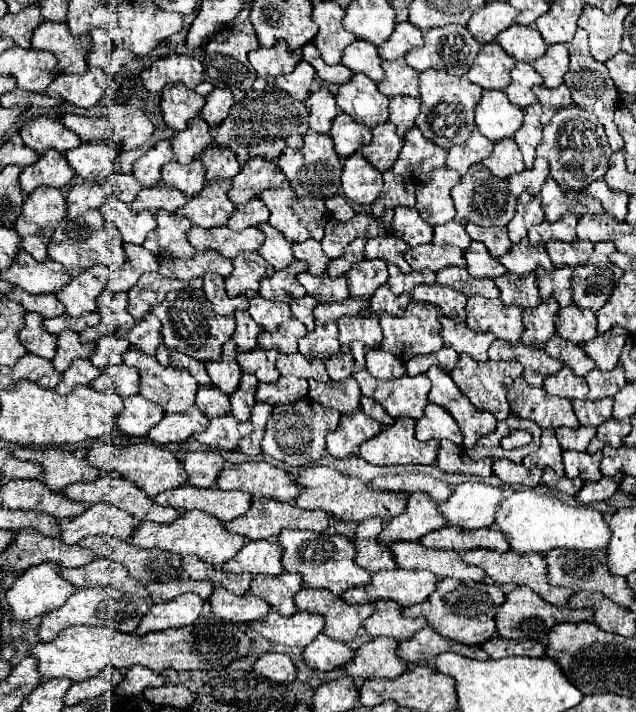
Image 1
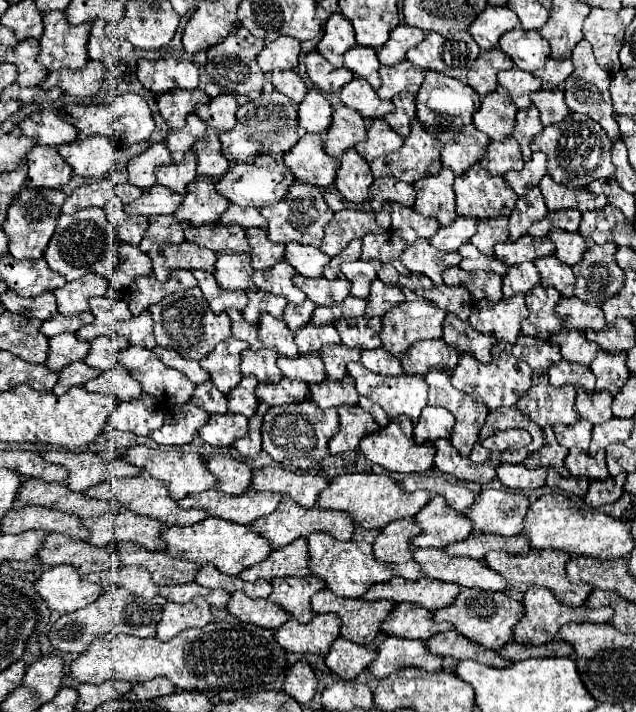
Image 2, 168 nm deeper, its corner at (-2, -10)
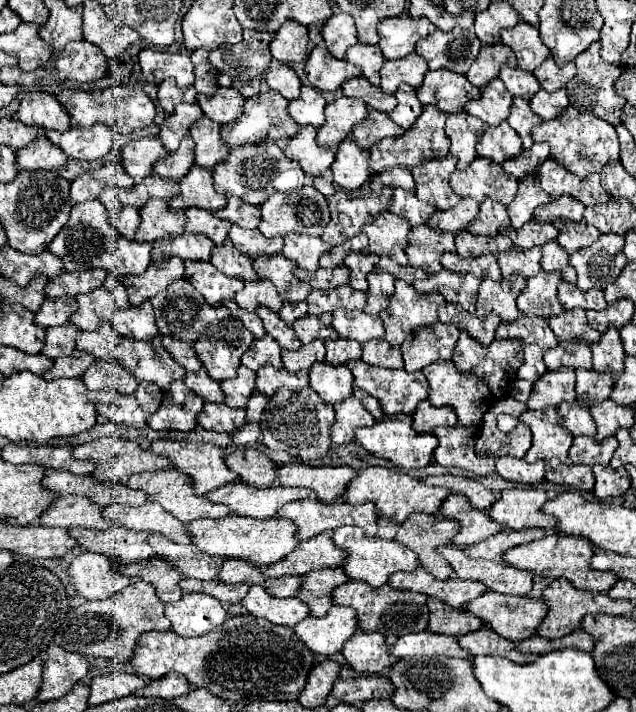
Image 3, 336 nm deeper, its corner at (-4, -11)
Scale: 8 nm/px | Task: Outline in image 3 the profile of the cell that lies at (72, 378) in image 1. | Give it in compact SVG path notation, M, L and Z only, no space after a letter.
M77 352L75 356L65 356L55 360L55 366L43 374L45 380L57 380L57 378L81 378L89 366L95 364L95 358L85 354L85 352Z

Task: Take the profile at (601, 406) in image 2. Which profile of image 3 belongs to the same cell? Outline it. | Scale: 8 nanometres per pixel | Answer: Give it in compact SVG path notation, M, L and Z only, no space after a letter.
M577 370L577 402L587 408L609 398L613 390L611 374L597 374L593 370Z

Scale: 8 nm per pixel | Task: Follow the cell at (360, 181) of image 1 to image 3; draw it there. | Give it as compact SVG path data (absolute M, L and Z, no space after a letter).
M347 138L335 156L335 164L331 166L335 186L345 192L359 190L365 182L369 182L369 152L361 150L351 138Z

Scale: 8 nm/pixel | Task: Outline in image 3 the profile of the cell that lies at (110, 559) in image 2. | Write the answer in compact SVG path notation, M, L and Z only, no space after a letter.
M121 526L109 530L87 530L73 528L69 532L81 550L99 552L109 558L123 560L125 564L141 562L153 556L153 548L147 544L149 532L131 532Z

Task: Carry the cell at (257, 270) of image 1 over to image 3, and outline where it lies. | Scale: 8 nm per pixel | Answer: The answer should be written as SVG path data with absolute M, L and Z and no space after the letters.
M227 238L223 244L215 246L213 248L213 254L211 254L211 264L223 272L225 276L231 276L231 278L239 278L243 282L257 282L257 274L253 270L253 260L245 254L241 254L233 242Z

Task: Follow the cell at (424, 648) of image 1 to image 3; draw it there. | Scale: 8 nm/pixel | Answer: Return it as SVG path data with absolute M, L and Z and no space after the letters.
M481 628L475 632L463 634L457 638L457 642L461 642L461 648L471 652L471 656L499 656L499 658L507 658L517 664L529 664L537 658L535 654L517 652L515 642L503 640L501 636L497 636L489 628Z

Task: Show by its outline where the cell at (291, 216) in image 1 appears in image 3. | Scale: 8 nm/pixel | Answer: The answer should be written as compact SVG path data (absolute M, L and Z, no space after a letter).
M303 186L293 194L273 194L265 204L261 204L261 224L259 230L265 238L273 236L287 236L291 232L295 234L309 234L309 236L321 236L325 230L325 224L329 224L329 204L327 198L317 192L313 186Z

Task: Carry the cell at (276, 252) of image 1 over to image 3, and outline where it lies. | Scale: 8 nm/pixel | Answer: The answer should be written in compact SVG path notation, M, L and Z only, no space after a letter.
M235 224L229 230L229 238L233 240L233 244L239 252L245 252L245 256L249 256L253 260L259 256L277 256L277 254L281 254L281 248L283 248L281 236L275 236L269 240L259 230L245 230Z

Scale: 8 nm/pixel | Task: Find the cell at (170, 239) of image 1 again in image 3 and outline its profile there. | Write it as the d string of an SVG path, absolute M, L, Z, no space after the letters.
M153 198L141 210L141 226L135 234L137 242L155 242L165 236L181 236L185 232L185 212L171 212L165 200Z

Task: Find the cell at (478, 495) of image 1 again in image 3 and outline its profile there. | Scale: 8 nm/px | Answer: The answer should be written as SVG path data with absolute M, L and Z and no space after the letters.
M511 488L501 492L499 500L493 502L487 514L491 520L511 530L523 528L551 530L555 524L553 518L541 512L545 500L547 494L541 488Z

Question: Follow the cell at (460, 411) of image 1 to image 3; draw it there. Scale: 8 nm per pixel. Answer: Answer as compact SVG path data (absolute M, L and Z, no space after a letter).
M437 360L437 362L429 364L429 366L425 366L423 374L429 380L429 402L433 406L445 406L445 404L449 404L455 410L459 422L465 424L465 428L475 428L475 426L481 424L483 414L489 410L489 406L493 402L493 394L491 394L491 390L487 388L487 384L483 380L479 380L475 376L463 376L463 374L459 374L457 368L455 368L455 364L451 360L449 362Z

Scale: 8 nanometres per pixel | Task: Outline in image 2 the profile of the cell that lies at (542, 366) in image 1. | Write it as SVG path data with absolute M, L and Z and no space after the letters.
M519 335L513 345L499 343L493 349L493 355L499 355L499 351L509 351L517 359L525 361L535 375L545 375L547 367L551 367L551 363L559 363L561 359L559 347L555 343L537 337L527 337L527 335Z

